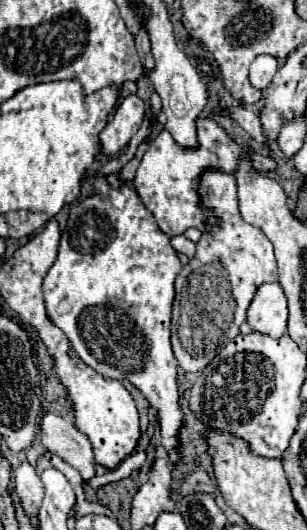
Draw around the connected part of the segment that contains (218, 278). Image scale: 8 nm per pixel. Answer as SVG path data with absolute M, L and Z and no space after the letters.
M206 170L200 180L200 194L202 204L210 208L214 216L220 218L220 230L204 232L198 246L196 246L196 260L200 262L198 268L182 268L176 276L176 298L172 306L172 350L178 360L178 366L184 372L198 372L202 370L228 342L240 334L240 324L246 320L246 310L256 294L256 288L264 282L278 280L274 248L270 240L264 236L262 230L250 226L242 220L238 210L238 194L236 194L236 180L230 174L220 170Z

